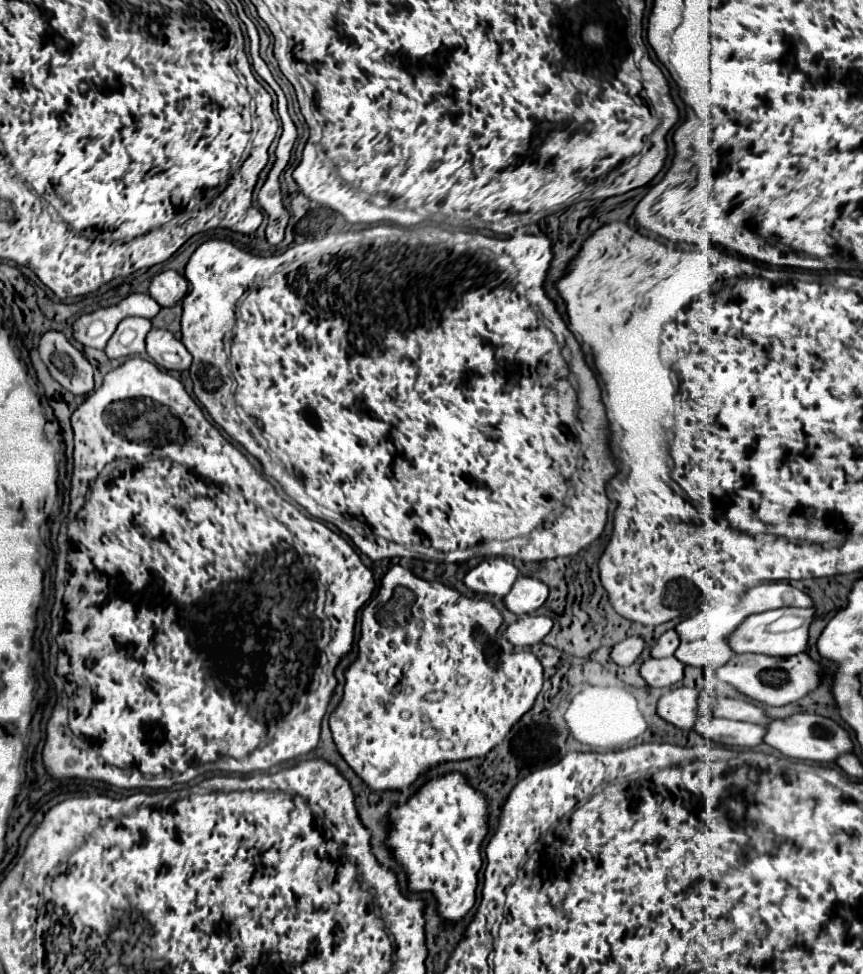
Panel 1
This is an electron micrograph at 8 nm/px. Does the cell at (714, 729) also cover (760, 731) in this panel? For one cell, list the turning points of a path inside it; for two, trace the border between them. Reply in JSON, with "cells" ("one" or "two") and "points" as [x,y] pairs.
{"cells":"one","points":[[737,733]]}

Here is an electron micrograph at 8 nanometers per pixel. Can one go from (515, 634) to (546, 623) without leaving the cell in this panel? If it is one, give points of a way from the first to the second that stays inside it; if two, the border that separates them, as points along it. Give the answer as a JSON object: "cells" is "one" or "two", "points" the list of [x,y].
{"cells":"one","points":[[517,634]]}

